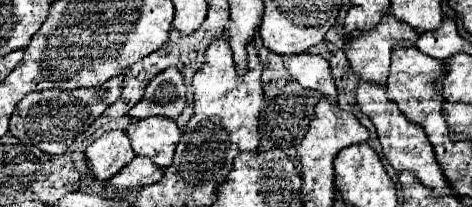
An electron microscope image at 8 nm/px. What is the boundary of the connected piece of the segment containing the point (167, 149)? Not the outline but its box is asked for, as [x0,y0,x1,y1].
[127,117,181,167]

